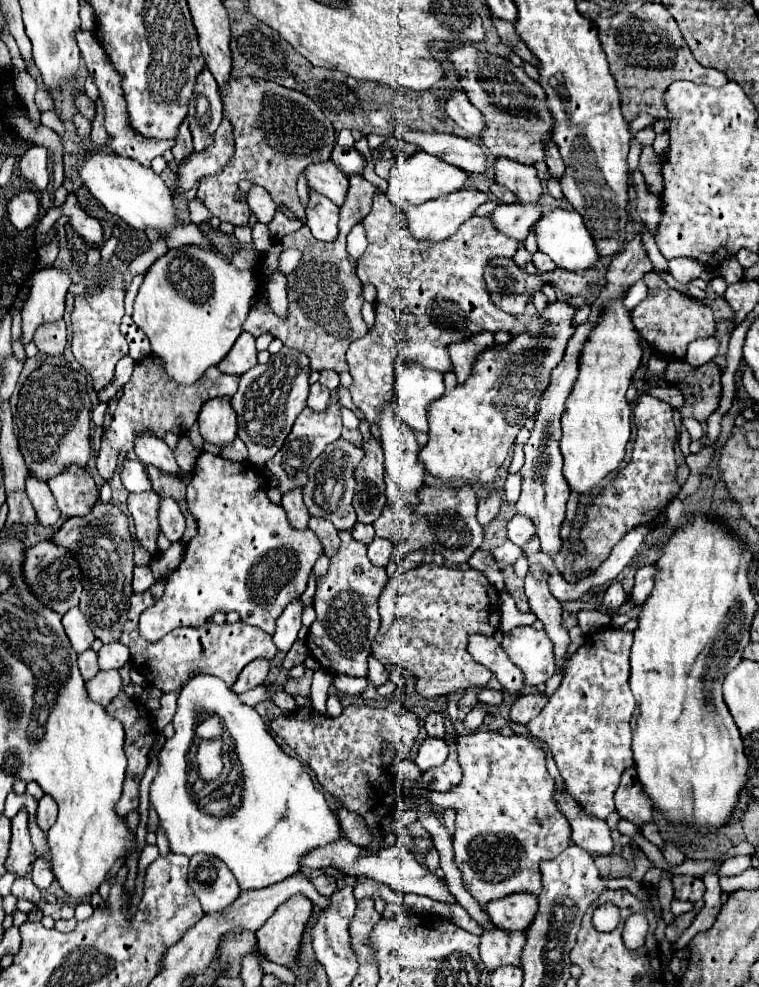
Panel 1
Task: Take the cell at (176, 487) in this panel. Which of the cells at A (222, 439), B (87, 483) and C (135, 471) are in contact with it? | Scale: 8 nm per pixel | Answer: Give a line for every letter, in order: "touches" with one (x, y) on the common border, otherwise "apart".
A: apart
B: apart
C: touches (147, 476)

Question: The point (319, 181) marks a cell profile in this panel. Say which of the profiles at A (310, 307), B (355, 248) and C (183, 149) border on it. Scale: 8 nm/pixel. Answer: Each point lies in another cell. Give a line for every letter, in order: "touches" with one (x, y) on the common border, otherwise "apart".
A: touches (346, 192)
B: apart
C: apart

